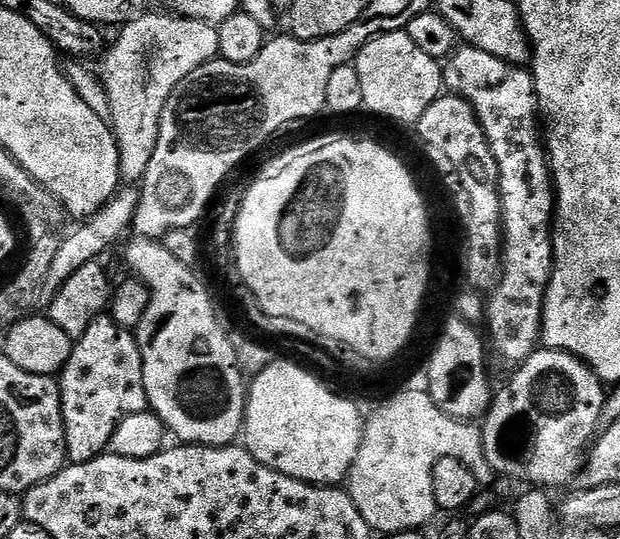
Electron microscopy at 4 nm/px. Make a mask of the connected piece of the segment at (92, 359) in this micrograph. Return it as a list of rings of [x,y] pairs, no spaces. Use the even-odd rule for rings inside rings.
[[[109,315],[98,316],[90,323],[88,330],[84,330],[84,334],[77,337],[68,362],[62,367],[58,385],[67,457],[73,463],[82,463],[101,455],[109,447],[111,434],[118,428],[122,417],[147,411],[148,408],[137,335],[131,329],[118,327]]]

